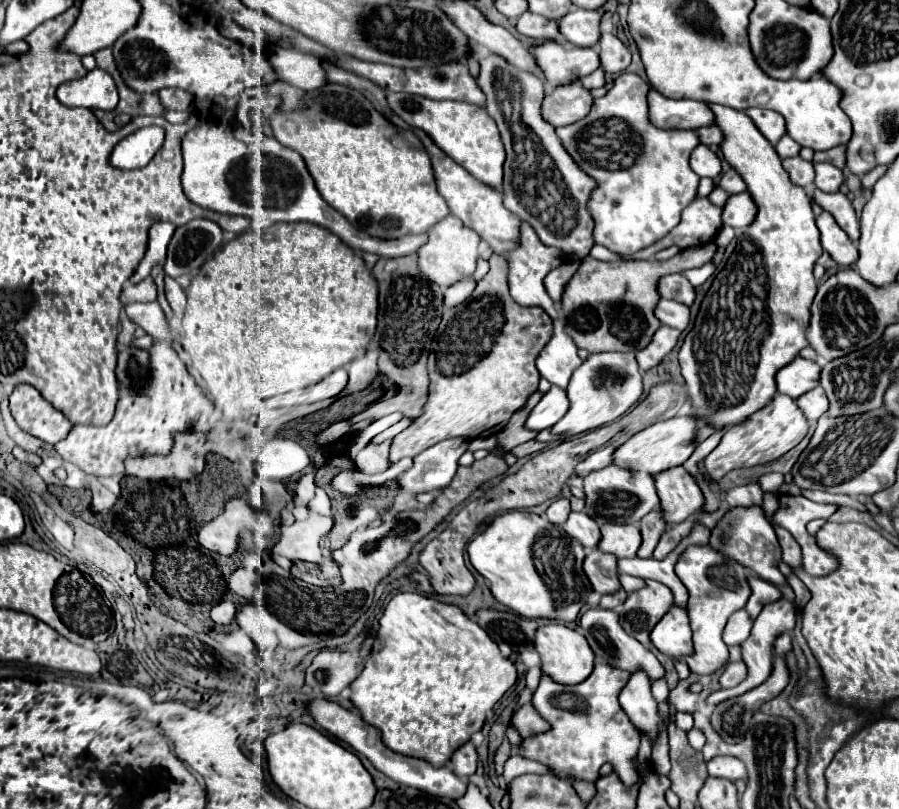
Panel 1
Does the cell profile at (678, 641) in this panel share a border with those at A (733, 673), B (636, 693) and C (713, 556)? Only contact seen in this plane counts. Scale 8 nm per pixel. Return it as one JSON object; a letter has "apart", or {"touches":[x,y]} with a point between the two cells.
{"A":"apart","B":"apart","C":{"touches":[691,634]}}

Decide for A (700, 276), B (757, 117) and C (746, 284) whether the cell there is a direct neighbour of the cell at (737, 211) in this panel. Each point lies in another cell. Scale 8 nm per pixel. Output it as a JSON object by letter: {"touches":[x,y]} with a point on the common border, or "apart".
{"A":"apart","B":"apart","C":{"touches":[756,209]}}

